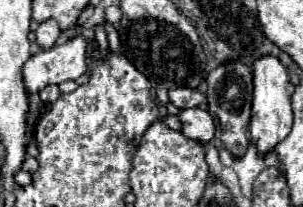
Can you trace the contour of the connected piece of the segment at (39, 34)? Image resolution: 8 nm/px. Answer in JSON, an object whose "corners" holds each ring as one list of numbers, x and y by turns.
{"corners":[[48,19,44,23,38,25,36,29,36,43,44,49,50,49,56,45,56,39,60,37,60,27,58,27,58,21,56,19]]}

